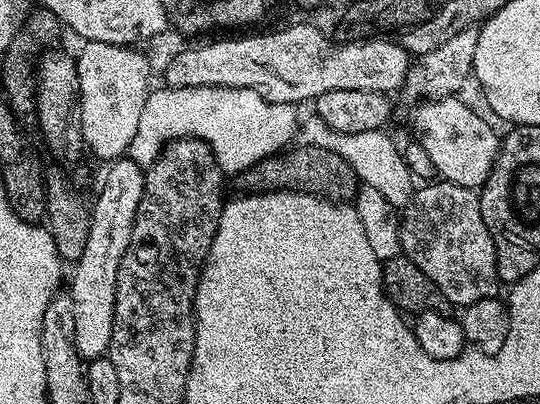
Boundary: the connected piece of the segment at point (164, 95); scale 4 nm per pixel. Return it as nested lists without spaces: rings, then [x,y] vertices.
[[[222,85],[160,88],[154,88],[145,98],[145,106],[139,115],[139,131],[135,131],[135,139],[129,145],[128,156],[142,167],[152,165],[168,141],[174,141],[177,137],[197,137],[211,147],[222,174],[237,173],[237,175],[241,175],[258,161],[276,154],[282,147],[288,146],[290,144],[288,141],[295,137],[299,129],[299,113],[296,113],[298,110],[294,106],[269,101],[254,89],[232,89]]]

